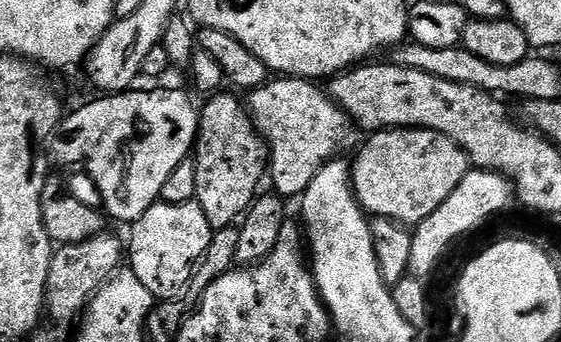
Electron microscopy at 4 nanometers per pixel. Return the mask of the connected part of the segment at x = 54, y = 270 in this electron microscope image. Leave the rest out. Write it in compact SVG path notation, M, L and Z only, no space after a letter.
M101 233L95 235L93 239L88 239L84 243L66 243L63 244L53 254L52 264L48 270L48 289L46 292L46 311L47 314L52 314L54 318L61 319L64 323L75 324L78 316L91 303L93 295L104 286L105 282L112 278L117 271L121 270L123 260L126 255L126 247L123 242L119 243L114 236L109 233Z

